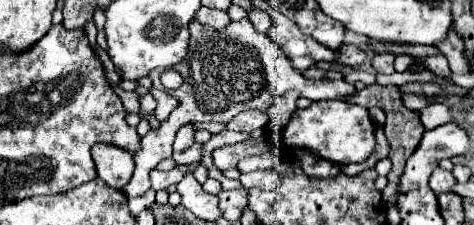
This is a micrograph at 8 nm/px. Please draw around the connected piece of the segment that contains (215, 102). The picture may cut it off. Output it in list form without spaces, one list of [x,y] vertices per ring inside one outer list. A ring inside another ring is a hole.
[[[245,17],[241,21],[229,23],[221,31],[213,31],[203,27],[197,21],[191,21],[191,43],[189,43],[189,55],[173,67],[181,77],[183,85],[175,91],[165,89],[161,85],[161,79],[157,79],[157,73],[151,75],[153,87],[167,91],[169,95],[177,97],[181,103],[179,107],[169,115],[167,121],[161,123],[157,131],[147,133],[141,137],[141,145],[135,151],[135,173],[129,179],[129,183],[123,187],[123,193],[127,197],[139,197],[149,191],[149,173],[157,167],[159,161],[171,157],[175,133],[181,125],[193,123],[193,121],[213,121],[213,123],[229,123],[235,115],[257,109],[267,111],[269,105],[279,97],[285,95],[289,89],[297,90],[301,97],[311,101],[319,100],[344,100],[349,93],[355,93],[357,89],[351,83],[344,80],[320,80],[305,79],[303,75],[297,75],[293,67],[289,65],[289,59],[281,51],[281,47],[265,33],[255,31],[253,23]]]

